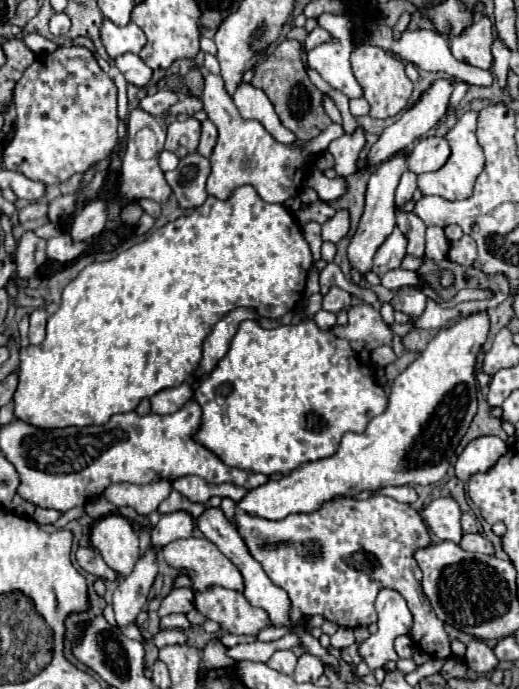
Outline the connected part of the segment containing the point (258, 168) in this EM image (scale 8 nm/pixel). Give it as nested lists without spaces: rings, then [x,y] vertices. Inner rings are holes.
[[[206,72],[204,80],[206,80],[202,92],[204,110],[218,128],[218,142],[210,156],[212,172],[206,182],[206,192],[216,196],[218,200],[226,200],[238,186],[250,184],[256,188],[258,196],[264,202],[284,204],[288,198],[300,192],[306,170],[318,158],[318,154],[325,152],[328,144],[336,136],[344,134],[344,128],[340,124],[330,124],[326,130],[322,130],[317,137],[308,142],[298,139],[296,144],[282,144],[260,122],[244,120],[240,112],[236,112],[236,106],[232,104],[230,94],[226,92],[222,76]]]

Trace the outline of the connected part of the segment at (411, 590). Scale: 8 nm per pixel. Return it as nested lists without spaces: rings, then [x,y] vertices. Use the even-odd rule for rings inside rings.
[[[376,494],[366,500],[330,500],[320,512],[312,512],[312,516],[286,516],[284,520],[260,520],[256,516],[244,516],[244,512],[236,512],[234,522],[254,560],[262,564],[264,572],[276,586],[286,590],[290,598],[290,620],[300,622],[308,616],[320,614],[344,628],[368,626],[376,622],[374,600],[380,588],[394,588],[406,598],[408,608],[414,616],[414,626],[410,632],[414,644],[420,644],[418,648],[432,658],[452,656],[450,638],[442,626],[442,620],[438,620],[438,616],[434,614],[428,598],[422,592],[422,584],[418,582],[422,580],[422,572],[418,568],[414,552],[418,548],[430,546],[430,530],[420,518],[418,510],[414,510],[410,504],[400,504],[394,498]]]

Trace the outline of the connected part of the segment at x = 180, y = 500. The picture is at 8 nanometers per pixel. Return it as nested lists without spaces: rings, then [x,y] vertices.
[[[174,490],[174,492],[158,506],[158,512],[160,512],[160,514],[172,514],[172,512],[176,512],[176,510],[184,510],[184,512],[188,512],[192,518],[196,518],[196,516],[200,516],[200,512],[204,512],[204,508],[206,508],[204,504],[194,504],[194,502],[190,502],[188,498],[180,496],[180,492]]]

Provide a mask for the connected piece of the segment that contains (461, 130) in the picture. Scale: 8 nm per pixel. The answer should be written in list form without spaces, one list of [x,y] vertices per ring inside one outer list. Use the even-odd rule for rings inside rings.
[[[464,112],[462,118],[456,122],[456,126],[446,134],[448,142],[452,144],[452,156],[440,170],[418,176],[418,188],[423,195],[436,195],[448,200],[464,200],[472,196],[474,182],[484,168],[484,154],[476,140],[476,122],[478,112]]]

